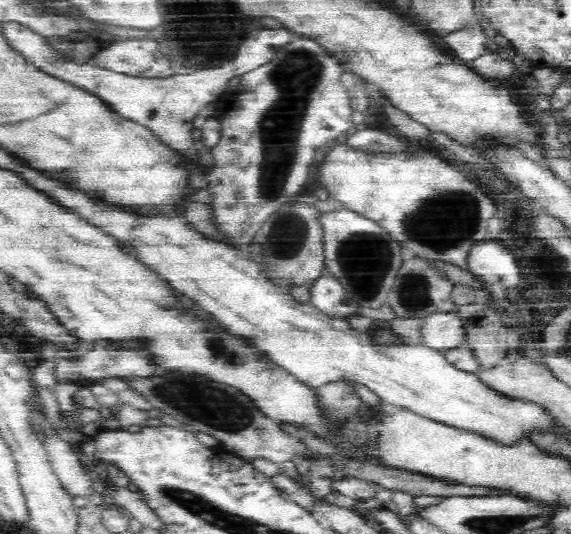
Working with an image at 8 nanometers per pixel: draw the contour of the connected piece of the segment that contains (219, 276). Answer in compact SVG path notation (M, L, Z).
M18 168L16 171L34 187L52 192L52 196L64 200L64 204L80 208L88 221L102 224L120 242L132 244L138 256L144 256L148 264L168 276L171 285L210 314L212 320L226 325L232 334L252 338L256 346L266 349L272 359L284 364L284 368L310 386L319 388L323 382L338 379L360 382L390 404L404 404L422 416L468 427L500 441L515 441L522 433L532 433L536 427L545 427L554 419L531 402L503 398L487 390L477 382L476 373L452 366L444 351L424 344L374 344L368 334L358 332L345 319L335 318L310 302L298 302L288 288L264 273L260 263L238 248L192 232L183 224L183 218L132 220L132 216L120 216L120 212L104 212L104 208L88 204L84 196L76 196L76 192L56 188L50 178L34 170Z

